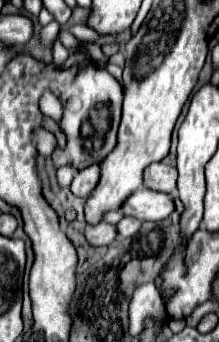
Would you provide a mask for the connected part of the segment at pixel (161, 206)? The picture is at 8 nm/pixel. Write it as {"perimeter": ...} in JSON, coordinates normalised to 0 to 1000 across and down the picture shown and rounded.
{"perimeter":[[[635,553],[598,576],[580,576],[553,599],[562,629],[626,635],[635,646],[735,646],[790,617],[790,582],[763,564],[689,558],[689,553]]]}

